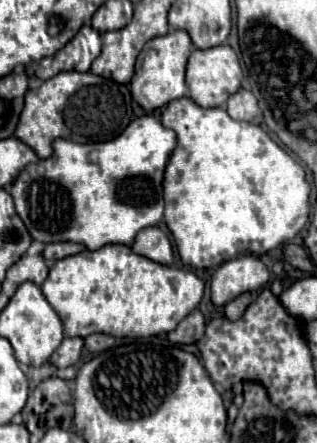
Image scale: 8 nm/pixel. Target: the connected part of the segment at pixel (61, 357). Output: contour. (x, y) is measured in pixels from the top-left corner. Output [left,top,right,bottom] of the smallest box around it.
[51,336,83,368]

